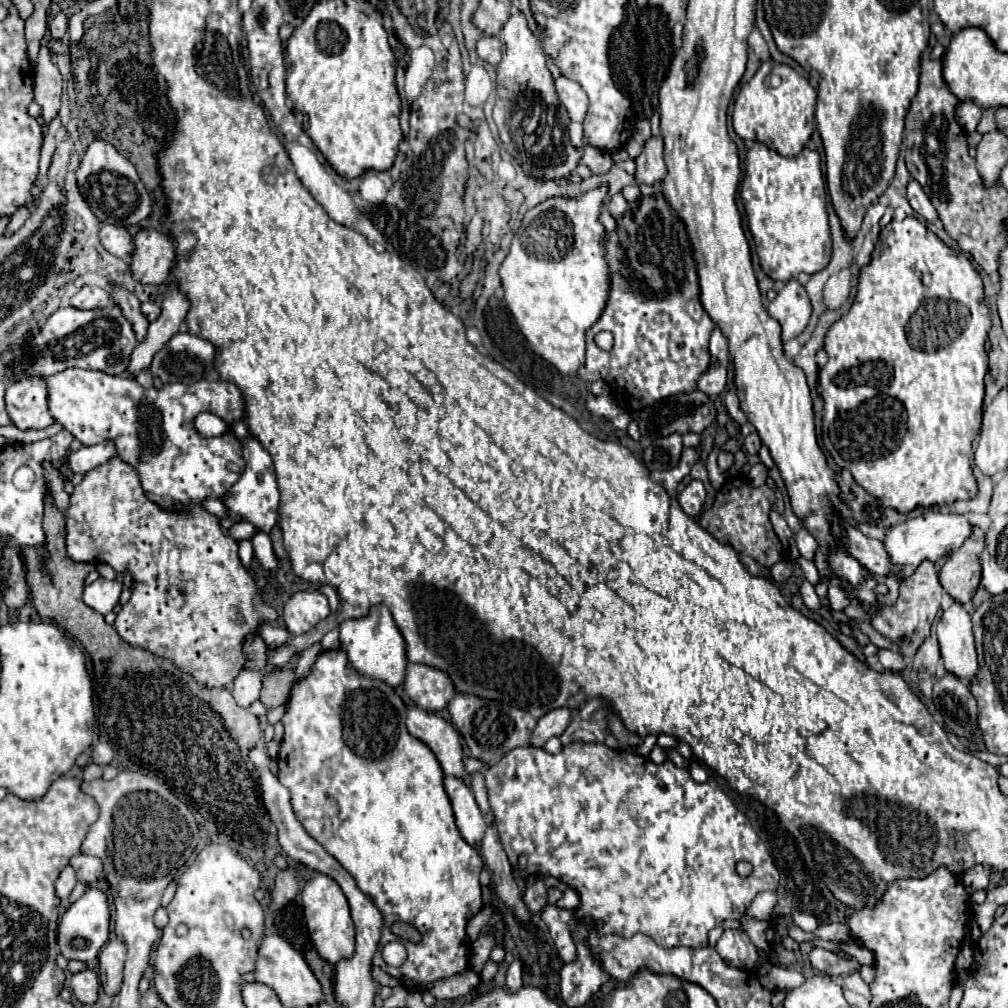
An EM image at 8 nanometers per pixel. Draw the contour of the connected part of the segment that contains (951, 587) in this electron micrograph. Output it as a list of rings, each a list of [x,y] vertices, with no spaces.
[[[973,528],[963,546],[949,554],[943,568],[939,570],[939,582],[955,602],[967,604],[973,600],[973,594],[981,580],[983,546],[985,534],[979,528]]]

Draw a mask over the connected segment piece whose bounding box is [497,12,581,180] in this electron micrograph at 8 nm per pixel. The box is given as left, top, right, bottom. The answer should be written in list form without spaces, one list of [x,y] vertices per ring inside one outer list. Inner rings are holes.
[[[513,12],[513,16],[509,18],[509,22],[503,28],[501,38],[505,42],[505,54],[503,54],[503,60],[499,62],[499,68],[497,68],[497,96],[503,100],[505,124],[509,130],[509,134],[503,134],[501,140],[505,142],[507,150],[515,156],[515,160],[521,164],[521,168],[527,174],[531,174],[535,178],[543,178],[543,180],[567,178],[571,174],[571,170],[577,166],[577,162],[581,160],[581,152],[575,152],[575,148],[569,142],[569,128],[567,128],[569,114],[555,92],[555,80],[545,64],[547,54],[543,52],[541,38],[531,32],[523,12]]]

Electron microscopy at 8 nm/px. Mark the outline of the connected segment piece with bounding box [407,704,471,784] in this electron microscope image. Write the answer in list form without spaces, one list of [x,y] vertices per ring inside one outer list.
[[[407,704],[407,730],[431,748],[447,776],[457,776],[469,784],[471,778],[463,768],[463,748],[453,724],[437,714],[419,710],[415,704]]]

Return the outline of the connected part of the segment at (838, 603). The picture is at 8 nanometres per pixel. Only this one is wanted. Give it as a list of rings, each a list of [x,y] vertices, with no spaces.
[[[829,584],[827,598],[829,598],[829,602],[831,602],[831,608],[833,608],[833,610],[843,610],[843,608],[849,604],[847,594],[845,594],[839,586],[831,586],[831,584]]]

